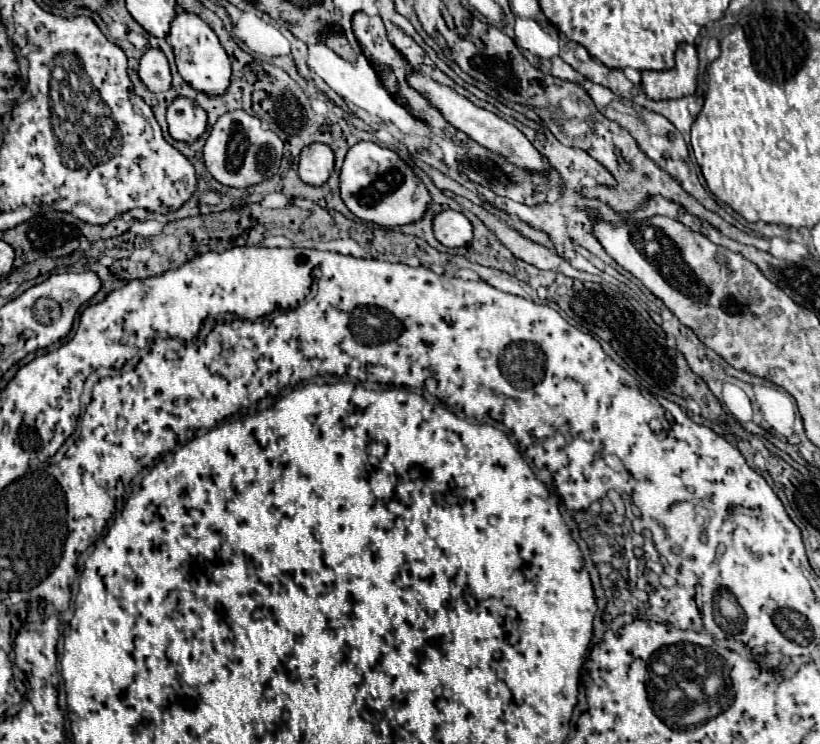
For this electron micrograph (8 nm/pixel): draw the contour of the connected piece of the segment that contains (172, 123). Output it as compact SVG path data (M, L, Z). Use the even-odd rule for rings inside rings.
M175 97L167 107L169 133L177 141L195 141L207 129L207 113L193 99Z

